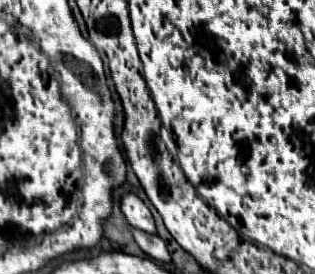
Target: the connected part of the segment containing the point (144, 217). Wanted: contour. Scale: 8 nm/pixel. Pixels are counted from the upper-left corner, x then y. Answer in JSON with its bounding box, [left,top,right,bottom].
[118,194,156,234]

